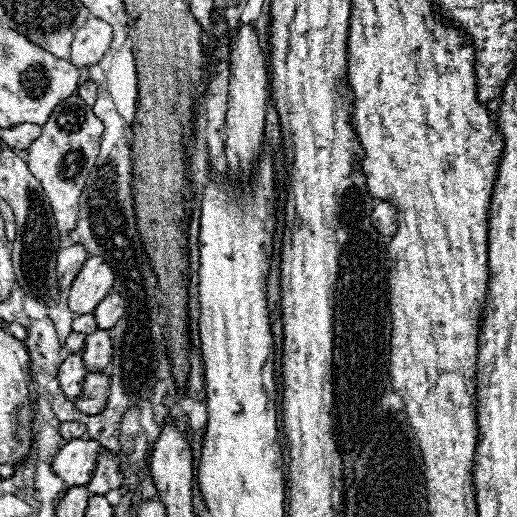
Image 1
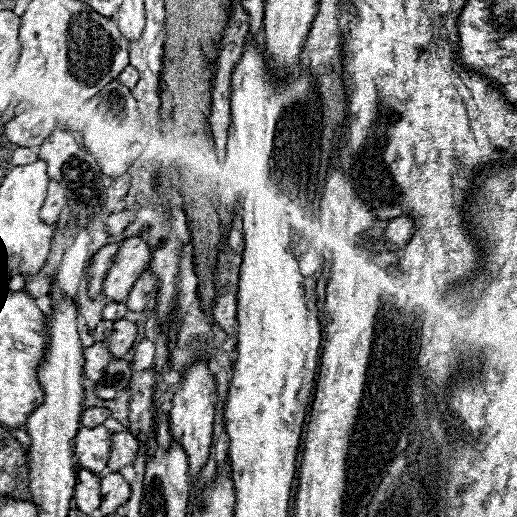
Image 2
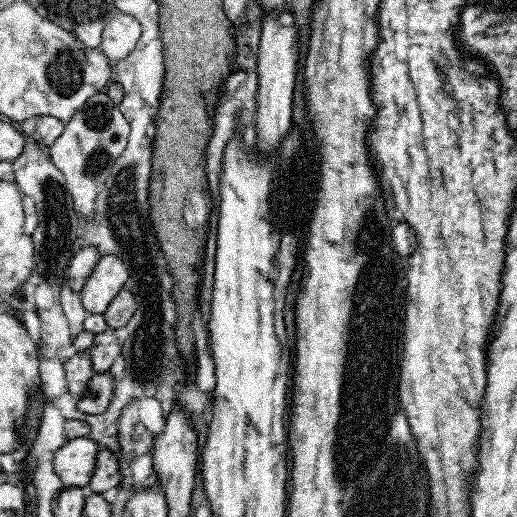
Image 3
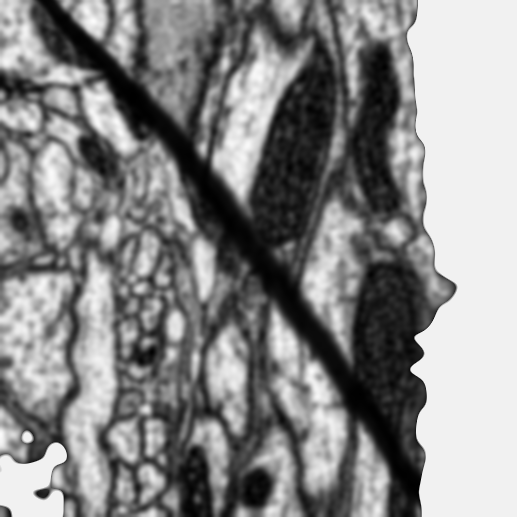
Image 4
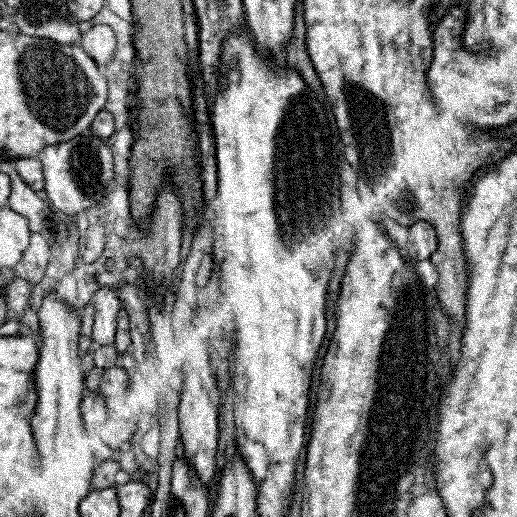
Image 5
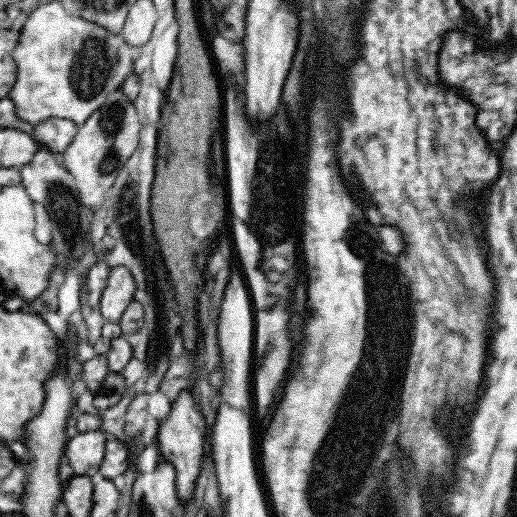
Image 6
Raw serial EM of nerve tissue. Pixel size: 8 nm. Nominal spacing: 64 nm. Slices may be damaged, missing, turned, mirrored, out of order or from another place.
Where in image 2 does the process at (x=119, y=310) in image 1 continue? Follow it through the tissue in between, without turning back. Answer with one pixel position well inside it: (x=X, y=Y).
(x=141, y=293)

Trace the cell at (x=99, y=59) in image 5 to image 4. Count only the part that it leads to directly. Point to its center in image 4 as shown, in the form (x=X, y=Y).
(x=91, y=12)

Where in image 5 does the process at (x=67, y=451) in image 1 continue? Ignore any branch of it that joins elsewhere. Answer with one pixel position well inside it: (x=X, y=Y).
(x=100, y=508)

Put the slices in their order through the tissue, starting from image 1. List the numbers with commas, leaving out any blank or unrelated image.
1, 3, 6, 2, 4, 5

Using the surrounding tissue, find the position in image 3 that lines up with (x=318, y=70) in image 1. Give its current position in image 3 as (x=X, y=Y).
(x=347, y=85)

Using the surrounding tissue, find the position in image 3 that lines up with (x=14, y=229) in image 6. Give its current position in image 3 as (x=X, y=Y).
(x=3, y=222)

